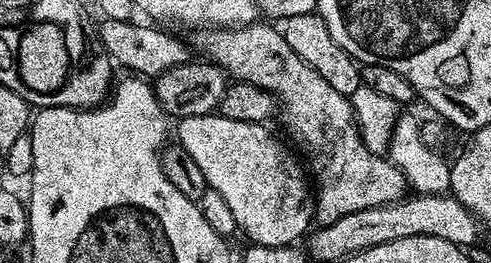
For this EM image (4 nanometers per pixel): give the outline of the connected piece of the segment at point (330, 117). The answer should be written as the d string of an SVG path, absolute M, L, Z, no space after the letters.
M261 24L234 25L231 29L205 27L198 32L201 34L197 37L197 45L205 52L202 54L225 70L233 81L249 81L273 96L274 102L279 106L279 117L281 113L281 125L286 133L284 136L297 144L296 152L303 158L315 182L316 220L321 225L333 225L335 219L343 219L343 215L348 213L363 211L376 205L392 205L394 201L406 196L407 182L404 174L392 164L388 156L372 154L364 146L350 98L339 95L339 91L335 91L335 87L331 87L331 83L327 83L327 79L319 75L319 71L307 67L307 63L303 63L303 59L299 59L299 55L295 55L295 51L287 47L287 39L276 24Z

